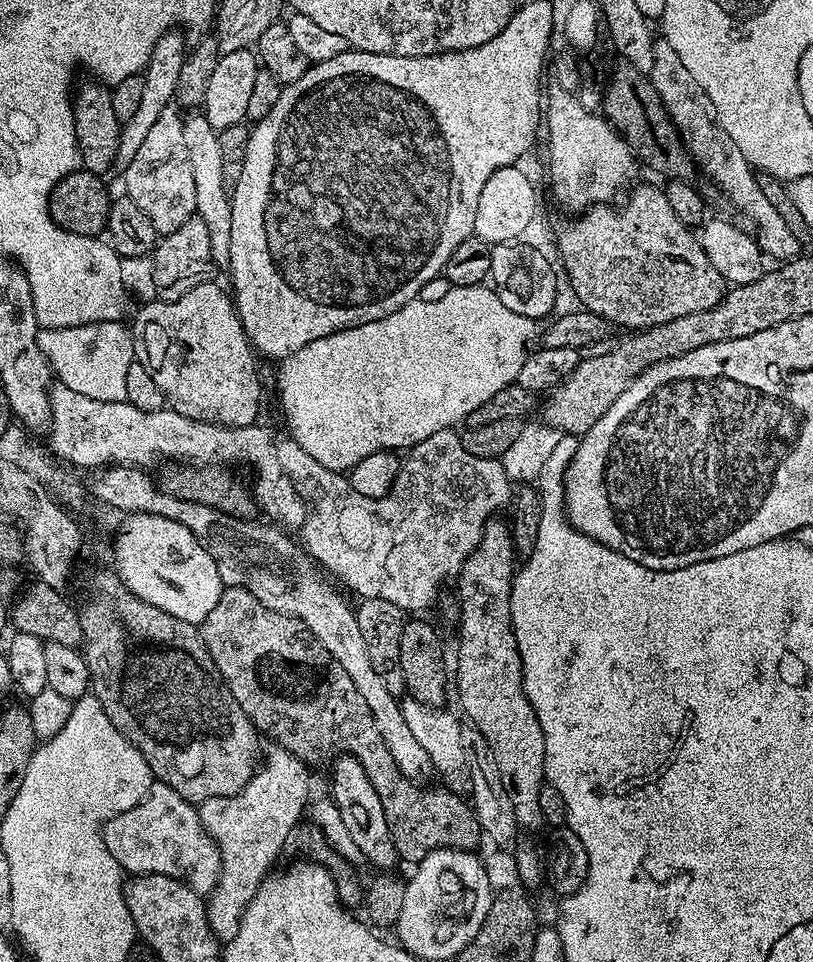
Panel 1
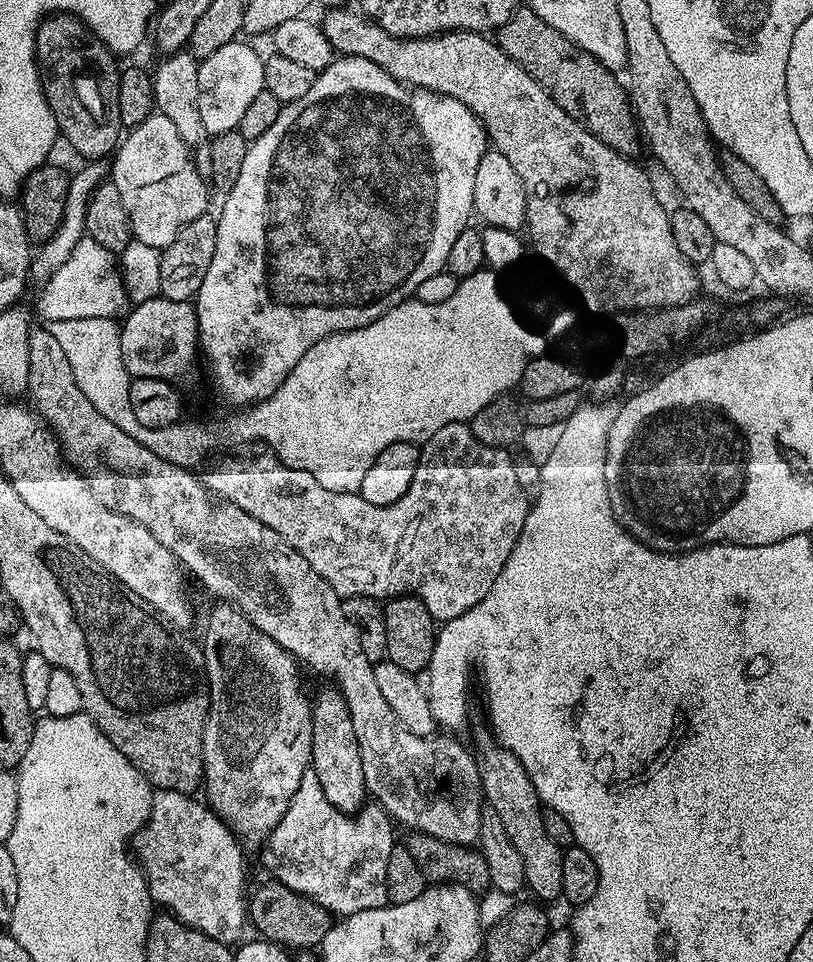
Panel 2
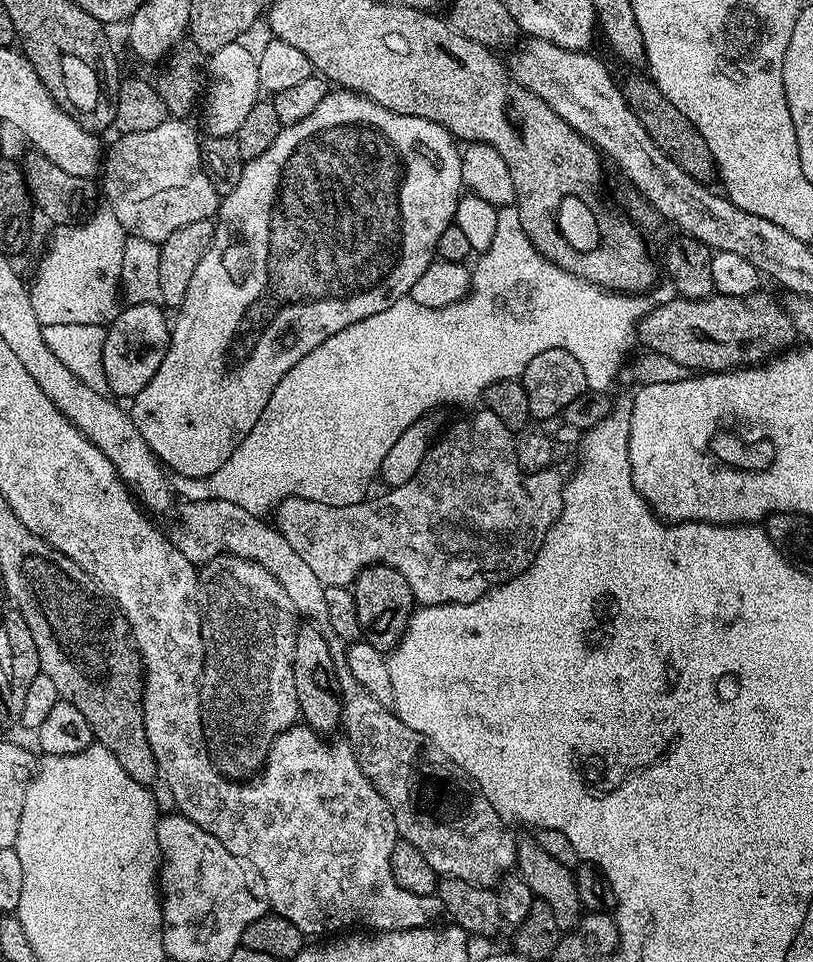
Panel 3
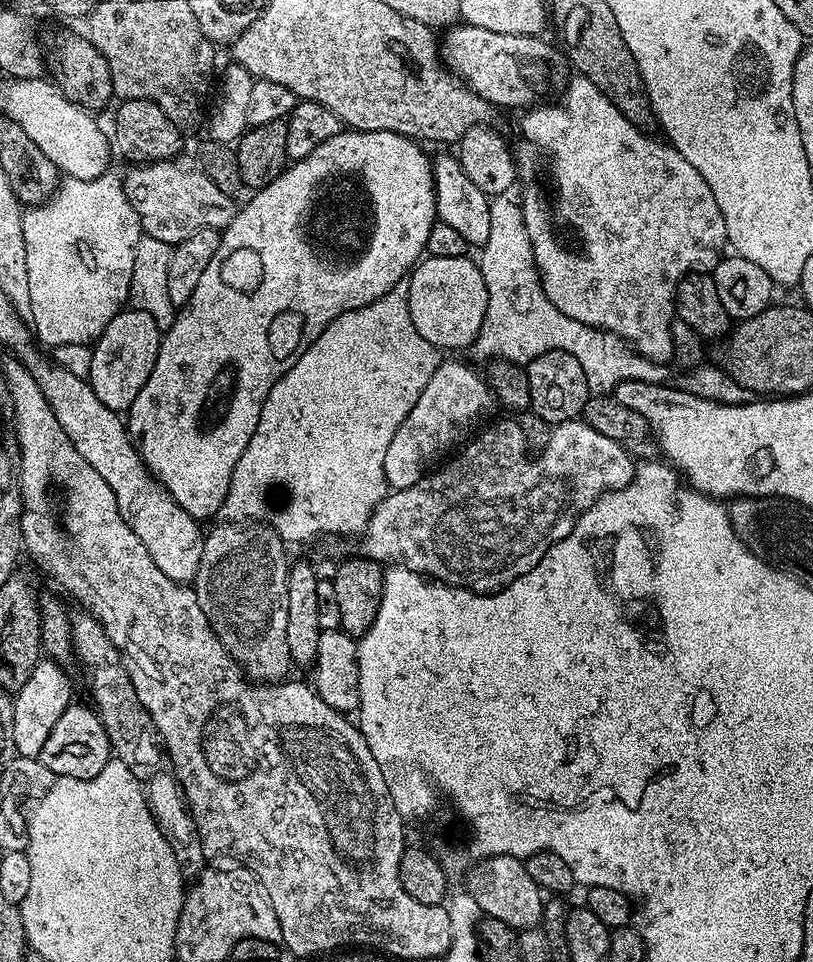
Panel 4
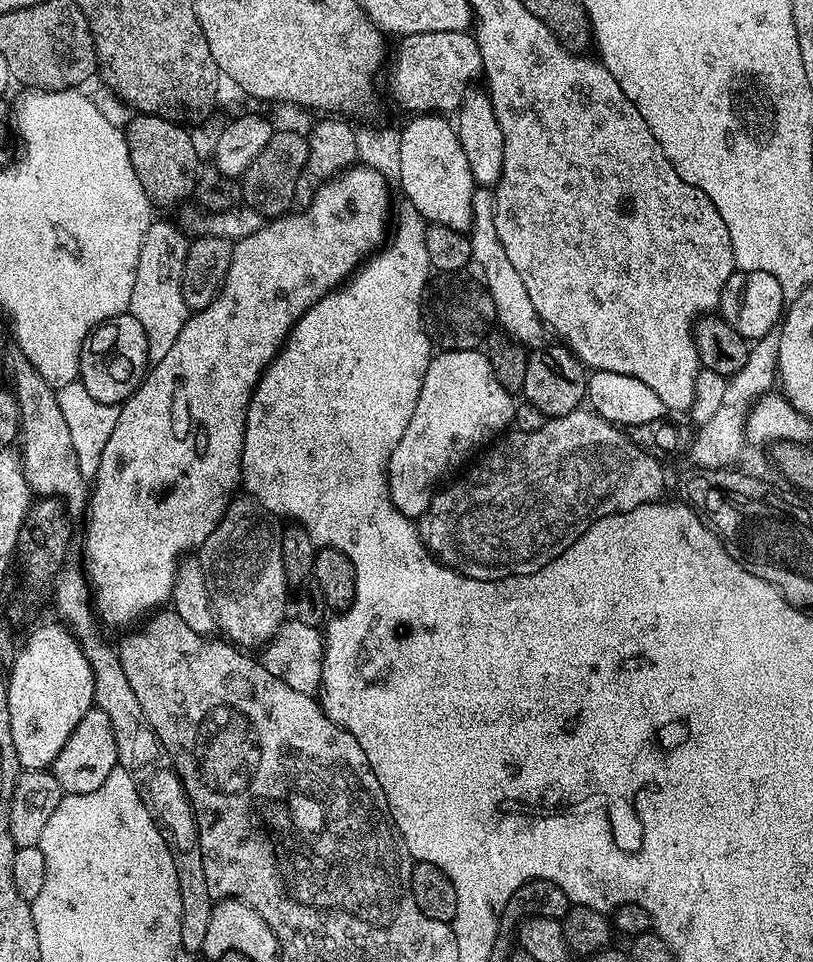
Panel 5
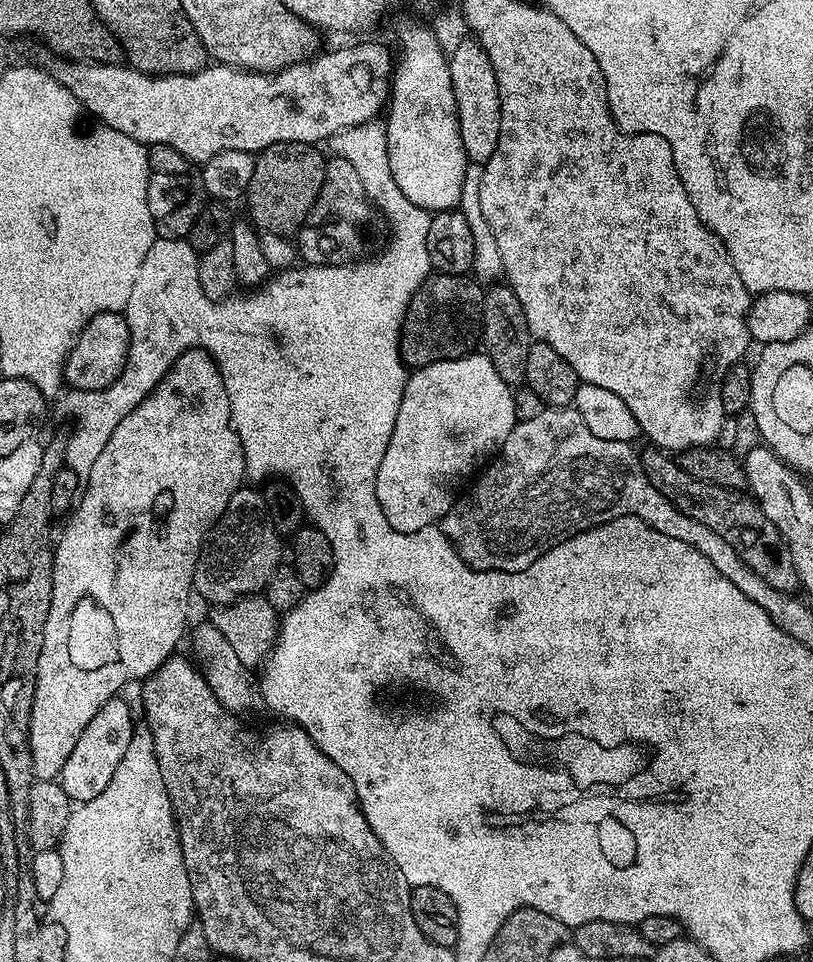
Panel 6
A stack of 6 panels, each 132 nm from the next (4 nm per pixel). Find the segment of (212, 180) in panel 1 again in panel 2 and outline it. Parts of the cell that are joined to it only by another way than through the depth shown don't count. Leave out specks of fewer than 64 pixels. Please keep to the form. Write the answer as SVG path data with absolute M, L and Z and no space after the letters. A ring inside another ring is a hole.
M188 50L173 52L165 55L163 59L164 61L152 72L152 85L156 99L155 111L161 112L166 118L170 118L170 122L174 122L174 127L178 129L182 142L186 142L186 146L194 153L196 168L200 171L200 175L207 178L211 172L210 146L212 141L206 126L202 126L202 114L198 111L199 63Z

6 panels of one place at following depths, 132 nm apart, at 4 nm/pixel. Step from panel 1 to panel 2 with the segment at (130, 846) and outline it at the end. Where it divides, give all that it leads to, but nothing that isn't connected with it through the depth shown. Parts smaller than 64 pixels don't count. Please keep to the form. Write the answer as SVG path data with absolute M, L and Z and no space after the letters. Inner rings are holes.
M157 791L152 797L152 809L148 815L148 823L140 829L134 840L134 852L138 857L138 863L144 870L144 878L148 882L148 892L152 895L153 905L160 904L165 913L171 914L176 919L181 920L186 926L190 926L194 930L198 930L202 934L206 934L210 938L222 942L226 945L231 945L232 940L239 941L241 939L240 931L243 930L244 924L246 928L246 917L248 916L248 900L246 892L244 896L244 887L248 884L248 872L244 869L244 852L240 849L241 841L237 839L231 828L212 811L207 803L196 801L195 795L186 792L162 792Z

